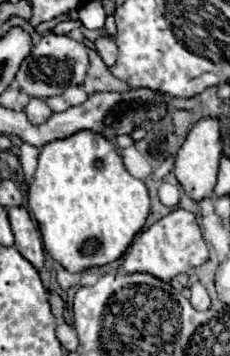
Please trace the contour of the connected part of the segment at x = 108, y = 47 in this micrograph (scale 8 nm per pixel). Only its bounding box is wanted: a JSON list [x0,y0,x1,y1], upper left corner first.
[94,36,118,66]

